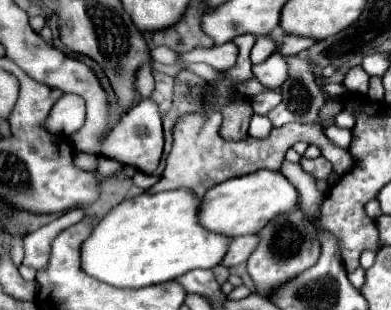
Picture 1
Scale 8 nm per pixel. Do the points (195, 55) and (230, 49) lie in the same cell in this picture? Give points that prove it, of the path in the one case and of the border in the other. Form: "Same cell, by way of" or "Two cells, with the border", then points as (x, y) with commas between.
Same cell, by way of (213, 54)

